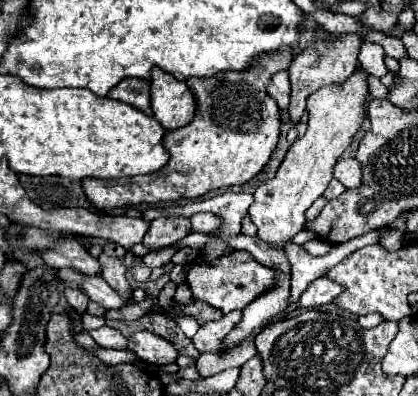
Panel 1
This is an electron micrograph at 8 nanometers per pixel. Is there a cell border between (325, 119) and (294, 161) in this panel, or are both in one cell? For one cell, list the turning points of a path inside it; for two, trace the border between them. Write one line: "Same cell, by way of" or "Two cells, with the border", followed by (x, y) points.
Same cell, by way of (311, 151)

